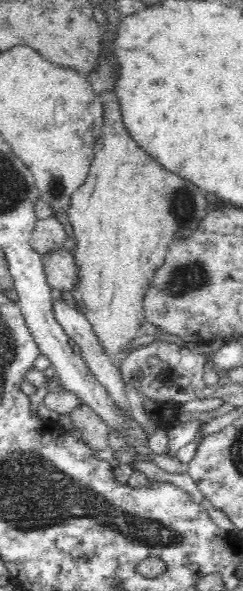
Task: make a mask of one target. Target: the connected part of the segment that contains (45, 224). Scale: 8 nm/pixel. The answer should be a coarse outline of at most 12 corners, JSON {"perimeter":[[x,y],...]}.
{"perimeter":[[37,219],[30,245],[42,256],[63,249],[65,227]]}

